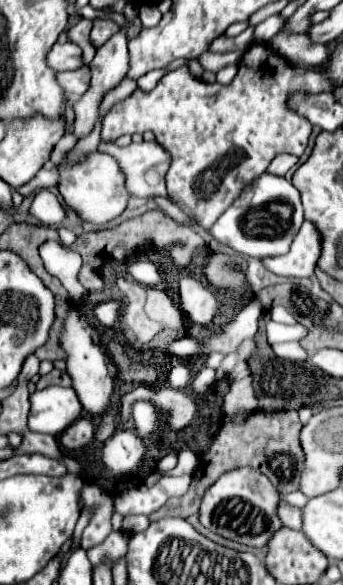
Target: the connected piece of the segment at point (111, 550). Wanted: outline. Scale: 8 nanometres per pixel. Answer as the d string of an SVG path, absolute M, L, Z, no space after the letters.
M111 532L111 536L105 542L101 542L95 548L89 548L87 556L93 566L97 564L97 560L103 560L103 558L109 558L111 562L115 562L117 558L121 558L127 552L127 544L129 544L129 534Z

